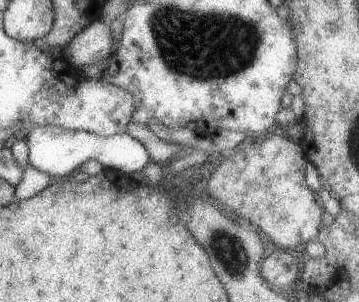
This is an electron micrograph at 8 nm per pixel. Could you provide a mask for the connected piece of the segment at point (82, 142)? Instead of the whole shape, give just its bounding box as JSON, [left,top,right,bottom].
[25,124,149,179]

